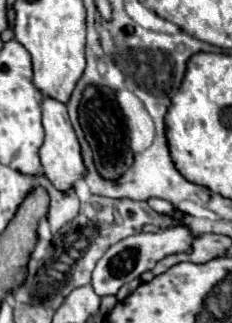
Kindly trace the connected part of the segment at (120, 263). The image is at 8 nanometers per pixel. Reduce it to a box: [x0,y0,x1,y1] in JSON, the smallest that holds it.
[92,225,194,297]

